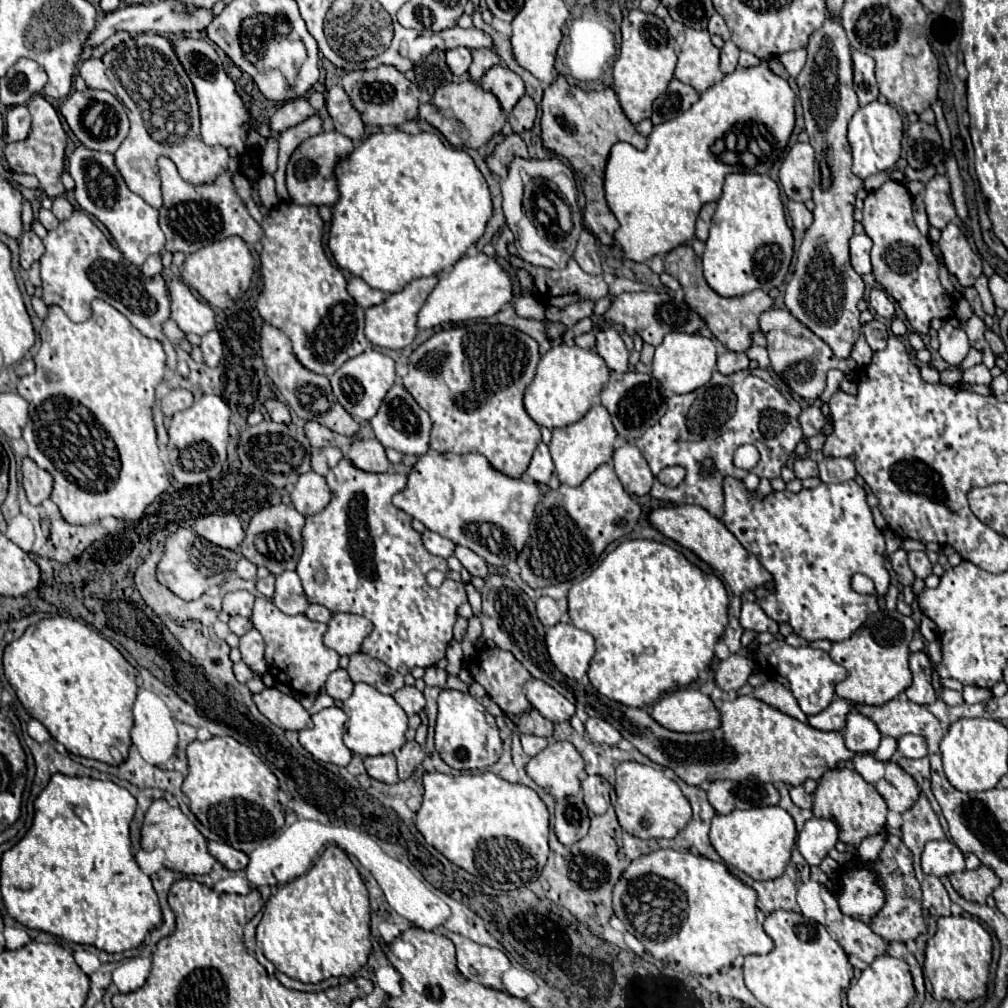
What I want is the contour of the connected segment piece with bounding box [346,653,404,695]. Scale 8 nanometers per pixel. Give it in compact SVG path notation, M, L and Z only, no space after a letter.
M364 653L350 655L350 665L346 671L354 683L368 683L388 695L404 687L404 677L396 669L390 669L386 663Z

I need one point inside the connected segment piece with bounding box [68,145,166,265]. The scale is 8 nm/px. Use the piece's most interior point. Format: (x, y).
(100, 190)

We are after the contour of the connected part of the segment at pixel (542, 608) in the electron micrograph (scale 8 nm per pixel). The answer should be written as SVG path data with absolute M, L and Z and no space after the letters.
M540 597L536 601L536 609L538 609L538 619L542 621L544 627L556 625L560 621L560 617L562 617L562 611L558 609L556 601L550 599L550 597Z

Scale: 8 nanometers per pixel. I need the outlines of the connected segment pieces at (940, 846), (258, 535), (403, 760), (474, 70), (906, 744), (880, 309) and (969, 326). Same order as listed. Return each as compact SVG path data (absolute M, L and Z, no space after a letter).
M948 839L928 841L922 851L922 871L936 877L964 871L964 855Z
M270 505L260 509L248 523L246 529L246 537L240 543L238 551L250 559L256 565L264 565L266 569L270 569L270 573L280 575L286 569L294 569L302 551L300 545L300 533L304 527L304 515L300 515L294 507L290 505Z
M406 741L400 749L394 751L394 757L398 761L400 779L408 779L414 773L416 765L420 765L424 761L426 755L424 755L422 747L416 741Z
M474 49L472 57L474 57L474 61L472 61L470 69L468 69L472 81L480 81L490 67L500 65L500 57L492 49Z
M904 735L902 739L898 739L898 751L904 757L918 759L918 757L928 755L928 743L922 735Z
M872 289L868 305L874 309L874 313L882 319L892 319L894 317L894 305L888 299L888 295L882 289Z
M972 315L968 321L966 321L966 333L968 333L968 339L970 339L970 345L980 349L984 353L984 359L988 359L988 369L994 367L994 353L990 351L988 343L984 341L984 321L976 315Z

